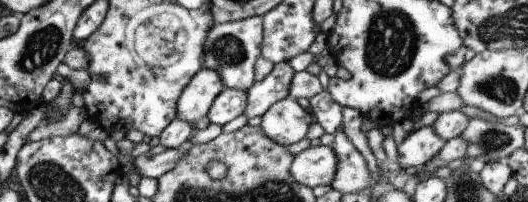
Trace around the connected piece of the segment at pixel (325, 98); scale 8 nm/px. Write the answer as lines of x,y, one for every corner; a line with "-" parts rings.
328,89
319,92
310,99
310,110
327,133
338,134
344,128
344,116
342,116
342,105
333,100

